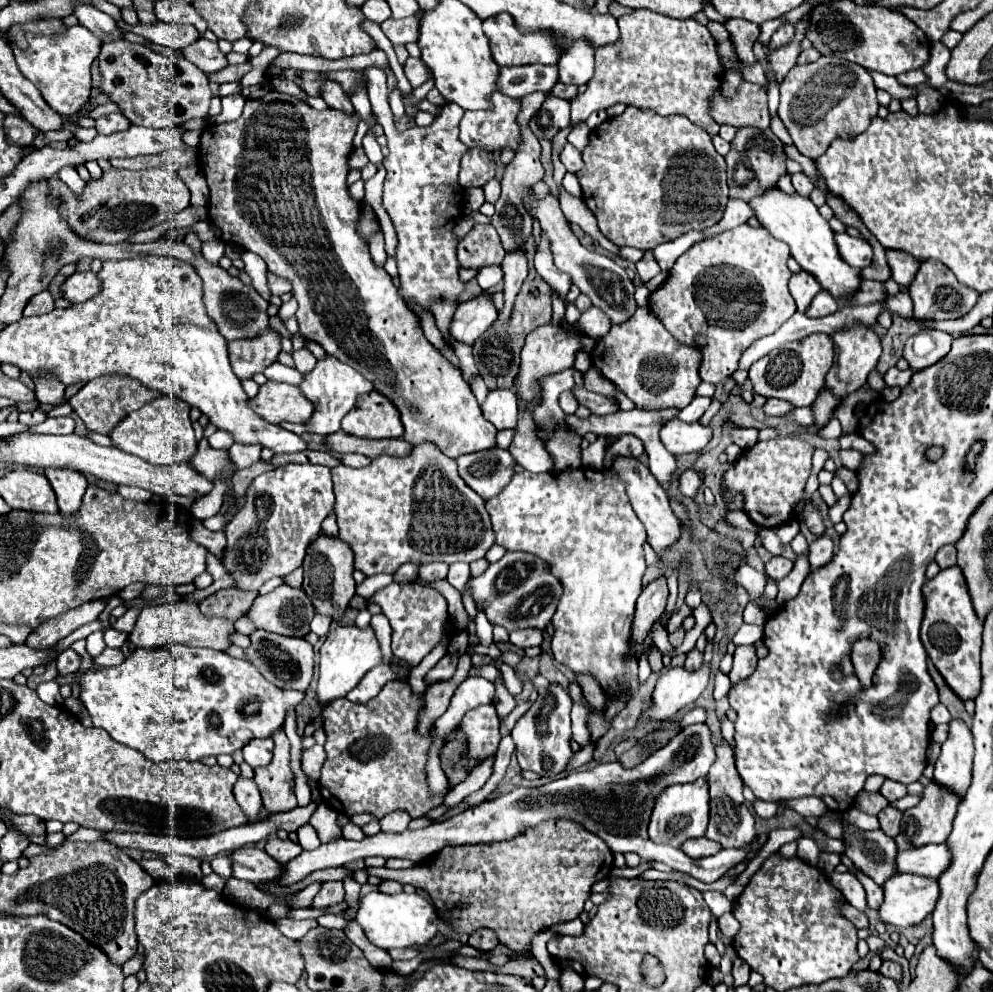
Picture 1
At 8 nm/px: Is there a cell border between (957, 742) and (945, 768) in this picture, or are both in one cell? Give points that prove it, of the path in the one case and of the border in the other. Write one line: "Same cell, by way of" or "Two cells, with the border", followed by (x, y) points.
Same cell, by way of (950, 760), (948, 770)

